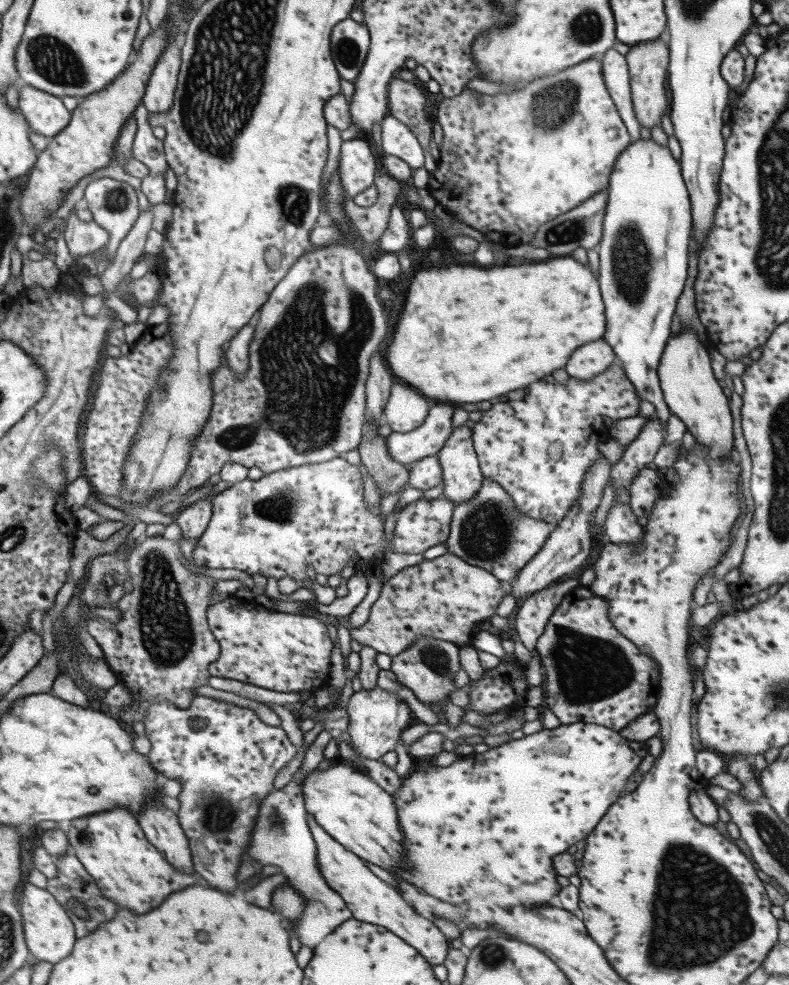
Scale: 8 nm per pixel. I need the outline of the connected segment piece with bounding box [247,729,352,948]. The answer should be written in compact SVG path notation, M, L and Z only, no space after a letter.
M320 731L304 752L301 765L291 776L291 779L281 789L273 789L267 793L258 808L258 816L254 829L251 830L248 842L247 856L261 865L279 866L283 875L287 877L284 885L294 888L305 902L304 912L296 922L295 932L301 944L313 948L319 944L327 934L333 932L343 921L352 917L351 911L345 906L343 899L331 890L322 879L316 861L316 846L307 826L307 812L302 797L302 780L323 760L323 748L331 740L329 732Z

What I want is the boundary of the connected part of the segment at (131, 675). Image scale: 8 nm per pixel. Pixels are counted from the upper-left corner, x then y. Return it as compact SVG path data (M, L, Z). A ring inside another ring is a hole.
M146 536L136 541L127 554L127 576L131 583L131 592L123 594L115 603L102 605L103 608L118 608L117 624L109 624L101 618L87 620L87 634L94 638L103 654L102 658L108 664L119 684L135 699L135 704L118 708L119 720L130 724L133 720L141 720L149 703L169 701L177 707L187 707L191 699L197 695L195 690L207 686L208 664L213 662L220 653L220 646L211 634L206 622L206 610L210 605L210 594L213 593L211 578L189 572L179 564L182 553L177 541L163 540Z

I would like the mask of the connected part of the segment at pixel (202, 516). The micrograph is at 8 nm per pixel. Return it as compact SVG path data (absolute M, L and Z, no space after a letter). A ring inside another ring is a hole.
M208 499L195 501L178 512L177 523L184 540L197 541L212 515L212 503Z

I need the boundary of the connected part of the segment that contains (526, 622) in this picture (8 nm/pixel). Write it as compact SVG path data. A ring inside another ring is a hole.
M565 580L552 588L531 593L519 601L511 615L511 625L516 632L515 638L531 653L535 654L537 638L551 617L559 601L569 591L575 590L579 585L577 580Z

